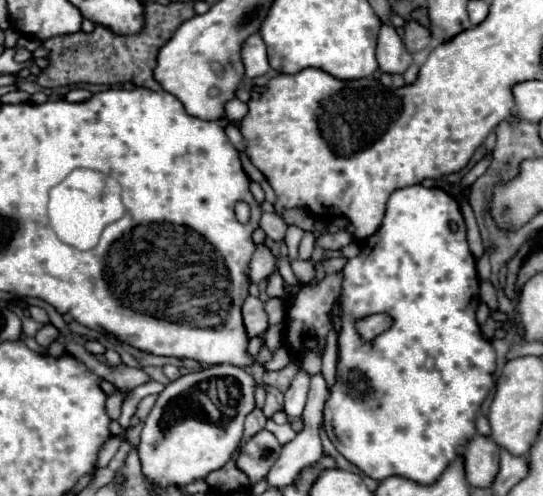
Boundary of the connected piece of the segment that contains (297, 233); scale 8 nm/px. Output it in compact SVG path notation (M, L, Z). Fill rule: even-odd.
M289 226L287 236L285 236L285 244L289 248L289 258L291 260L299 260L299 242L303 238L303 230L297 226Z

